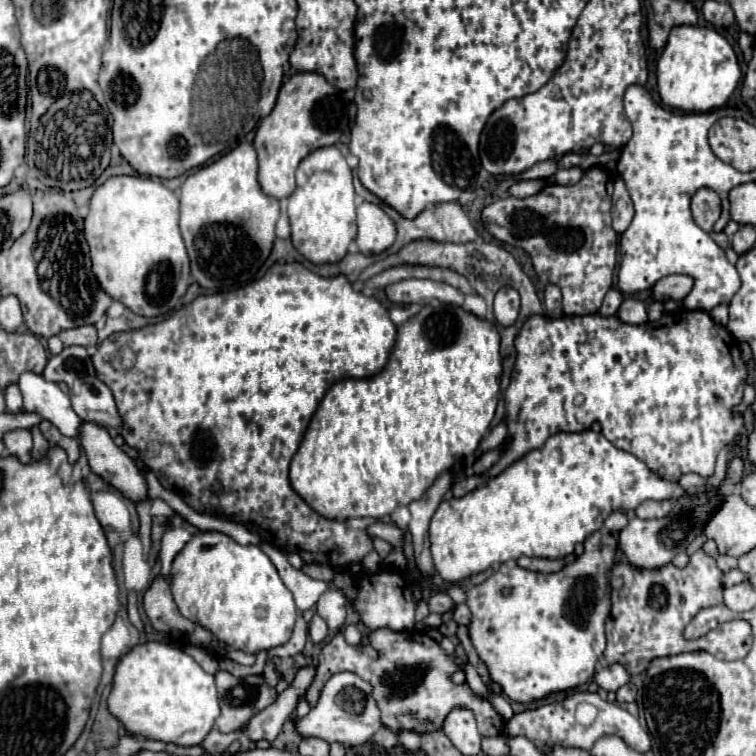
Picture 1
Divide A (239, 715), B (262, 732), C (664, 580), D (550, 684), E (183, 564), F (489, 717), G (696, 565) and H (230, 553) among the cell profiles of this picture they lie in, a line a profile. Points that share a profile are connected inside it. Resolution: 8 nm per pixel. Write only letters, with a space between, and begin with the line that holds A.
A
B
C G
D
E H
F

